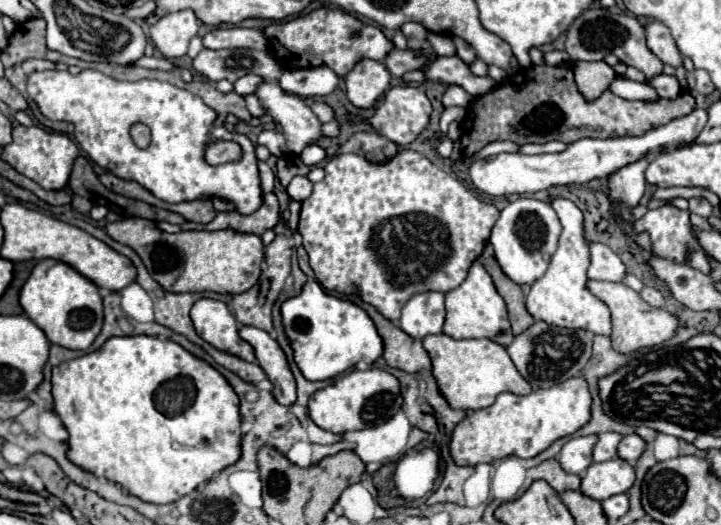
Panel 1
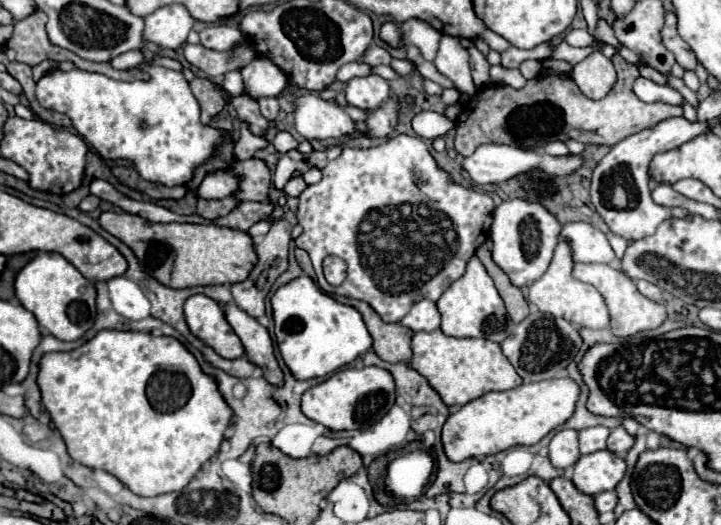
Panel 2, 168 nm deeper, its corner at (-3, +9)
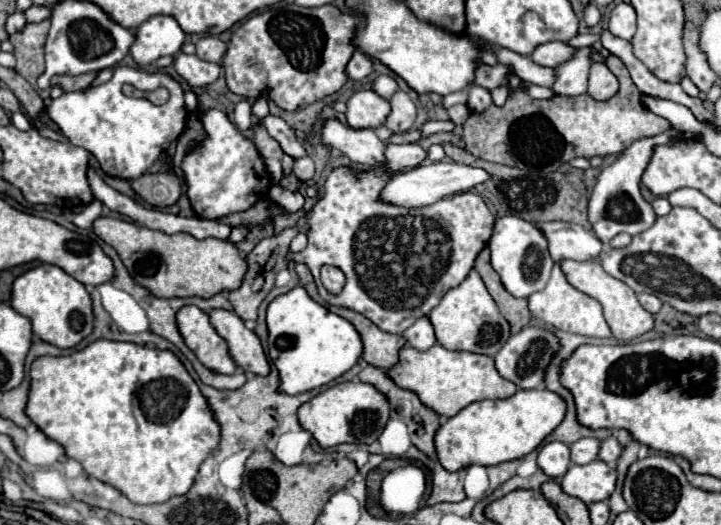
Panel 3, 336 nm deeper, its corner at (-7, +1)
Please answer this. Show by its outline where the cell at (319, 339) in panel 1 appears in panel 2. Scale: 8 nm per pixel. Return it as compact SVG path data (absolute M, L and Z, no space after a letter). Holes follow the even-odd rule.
M301 275L279 287L271 299L271 305L279 351L297 379L325 377L339 367L349 365L373 347L373 339L363 323L363 315L359 315L355 307L343 305L321 291L309 275Z

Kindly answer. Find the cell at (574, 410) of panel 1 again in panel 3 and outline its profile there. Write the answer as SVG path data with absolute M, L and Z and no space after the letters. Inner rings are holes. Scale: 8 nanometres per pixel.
M537 387L537 389L519 389L515 395L507 397L507 399L499 399L499 401L475 401L471 405L467 405L465 409L461 409L455 417L449 417L439 431L435 433L435 451L437 451L437 459L439 463L447 469L447 471L459 471L465 469L467 465L499 465L505 461L513 461L513 459L521 459L525 455L529 455L531 451L535 451L541 441L563 421L565 417L565 401L545 389L545 387Z

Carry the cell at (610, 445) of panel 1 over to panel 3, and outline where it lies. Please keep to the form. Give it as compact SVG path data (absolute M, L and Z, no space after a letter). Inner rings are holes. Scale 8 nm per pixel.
M579 439L569 445L571 449L571 461L577 465L585 465L597 459L599 453L599 441L597 439Z

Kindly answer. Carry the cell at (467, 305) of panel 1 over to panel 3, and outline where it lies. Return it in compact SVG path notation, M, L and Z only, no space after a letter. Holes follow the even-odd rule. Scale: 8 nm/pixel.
M475 269L467 275L467 279L459 287L453 287L443 295L441 303L429 313L429 321L435 329L437 343L451 351L469 351L495 357L503 343L511 337L509 323L499 313L497 303L487 293L485 283Z

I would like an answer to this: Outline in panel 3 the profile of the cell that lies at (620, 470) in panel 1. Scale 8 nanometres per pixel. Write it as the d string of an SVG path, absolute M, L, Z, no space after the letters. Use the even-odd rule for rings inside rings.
M595 459L587 465L571 465L561 477L563 493L581 499L585 505L605 501L617 483L617 473L607 463Z

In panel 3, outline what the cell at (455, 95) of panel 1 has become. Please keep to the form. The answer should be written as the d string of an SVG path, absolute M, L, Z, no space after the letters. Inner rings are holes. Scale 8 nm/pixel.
M453 105L451 109L447 109L447 113L449 113L449 119L455 125L463 125L467 121L467 117L471 115L471 111L469 111L467 105Z

